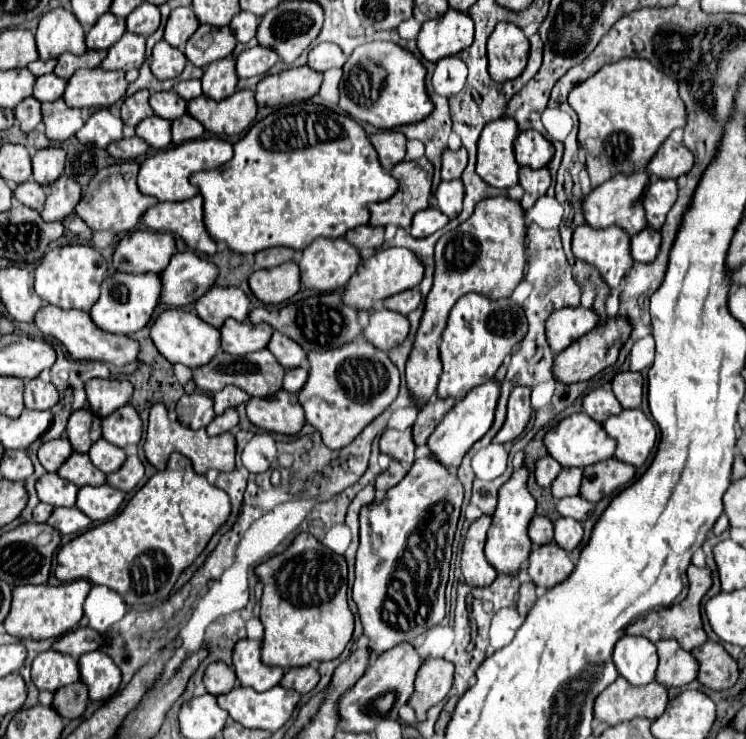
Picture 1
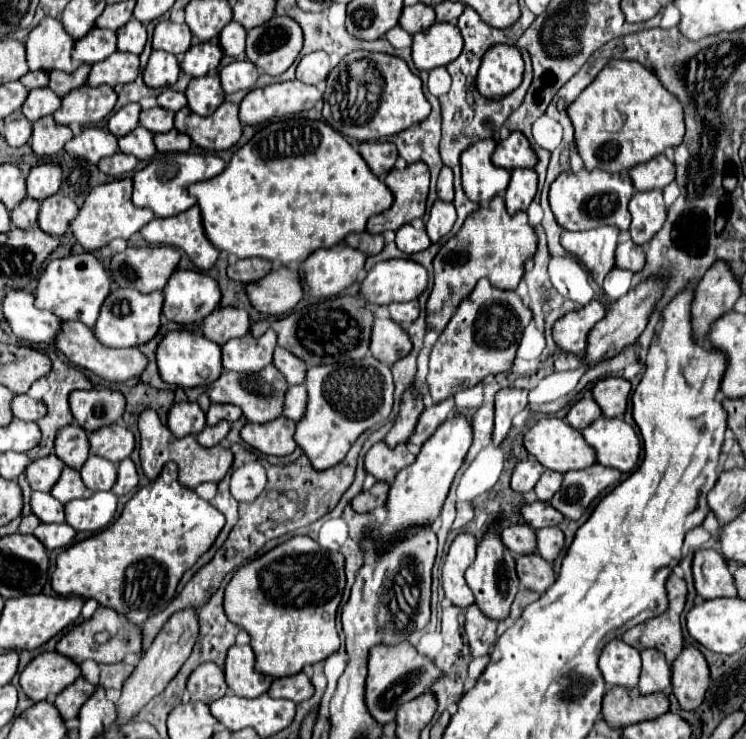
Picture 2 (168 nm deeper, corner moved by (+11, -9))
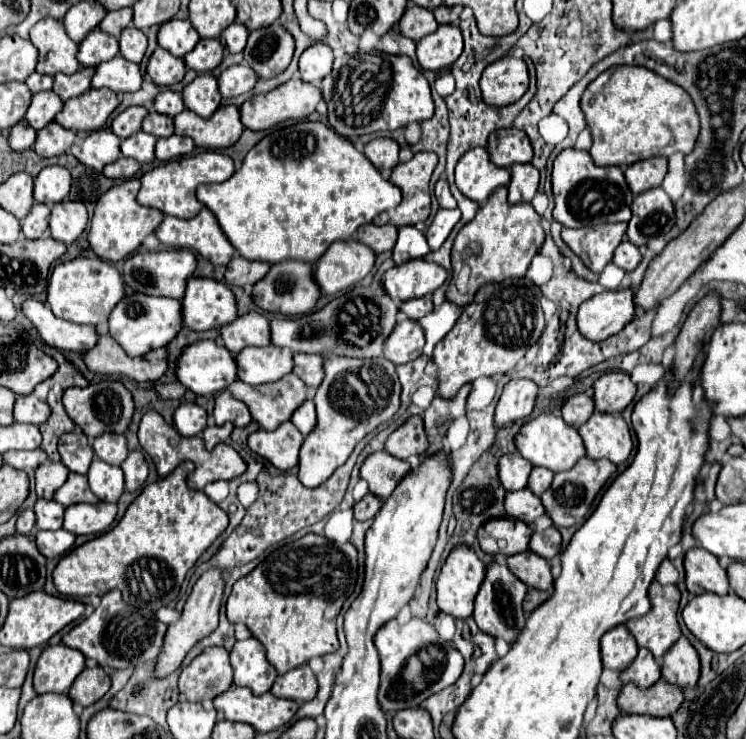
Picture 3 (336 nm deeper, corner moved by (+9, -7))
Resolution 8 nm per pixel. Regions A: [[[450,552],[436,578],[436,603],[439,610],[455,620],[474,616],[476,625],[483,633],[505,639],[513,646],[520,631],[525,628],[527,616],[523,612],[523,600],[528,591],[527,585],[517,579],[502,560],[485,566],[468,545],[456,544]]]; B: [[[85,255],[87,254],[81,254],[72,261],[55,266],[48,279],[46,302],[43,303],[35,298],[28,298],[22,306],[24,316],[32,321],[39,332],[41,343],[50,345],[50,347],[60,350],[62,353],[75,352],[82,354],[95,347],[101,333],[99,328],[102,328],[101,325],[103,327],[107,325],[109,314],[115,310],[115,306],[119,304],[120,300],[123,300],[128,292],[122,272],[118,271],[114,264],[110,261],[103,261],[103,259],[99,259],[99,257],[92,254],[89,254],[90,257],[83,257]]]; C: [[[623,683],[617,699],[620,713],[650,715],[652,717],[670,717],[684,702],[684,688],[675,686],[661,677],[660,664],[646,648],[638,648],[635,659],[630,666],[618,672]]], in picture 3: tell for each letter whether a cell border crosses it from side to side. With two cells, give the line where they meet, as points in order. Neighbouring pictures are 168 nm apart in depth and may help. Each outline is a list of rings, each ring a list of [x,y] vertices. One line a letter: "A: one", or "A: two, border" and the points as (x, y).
A: two, border (486, 566), (484, 579), (473, 601), (474, 615)
B: two, border (46, 302), (48, 307), (57, 316), (72, 322), (89, 323), (99, 327)
C: two, border (661, 678), (647, 688), (641, 688), (633, 682), (627, 682), (623, 686)

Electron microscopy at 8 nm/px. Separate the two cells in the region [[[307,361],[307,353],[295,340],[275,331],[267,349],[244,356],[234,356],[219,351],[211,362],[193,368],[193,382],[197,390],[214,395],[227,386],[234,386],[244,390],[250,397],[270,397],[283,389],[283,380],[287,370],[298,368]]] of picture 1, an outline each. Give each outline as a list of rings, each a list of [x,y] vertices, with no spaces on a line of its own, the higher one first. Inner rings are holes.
[[[275,331],[271,343],[268,343],[267,350],[270,350],[276,360],[284,366],[284,369],[298,368],[307,361],[307,353],[295,340]]]
[[[260,350],[244,356],[234,356],[227,352],[219,351],[211,362],[193,368],[193,382],[197,390],[214,395],[227,386],[234,386],[244,390],[250,397],[270,397],[283,389],[283,380],[286,374],[284,366],[276,360],[270,350]]]

